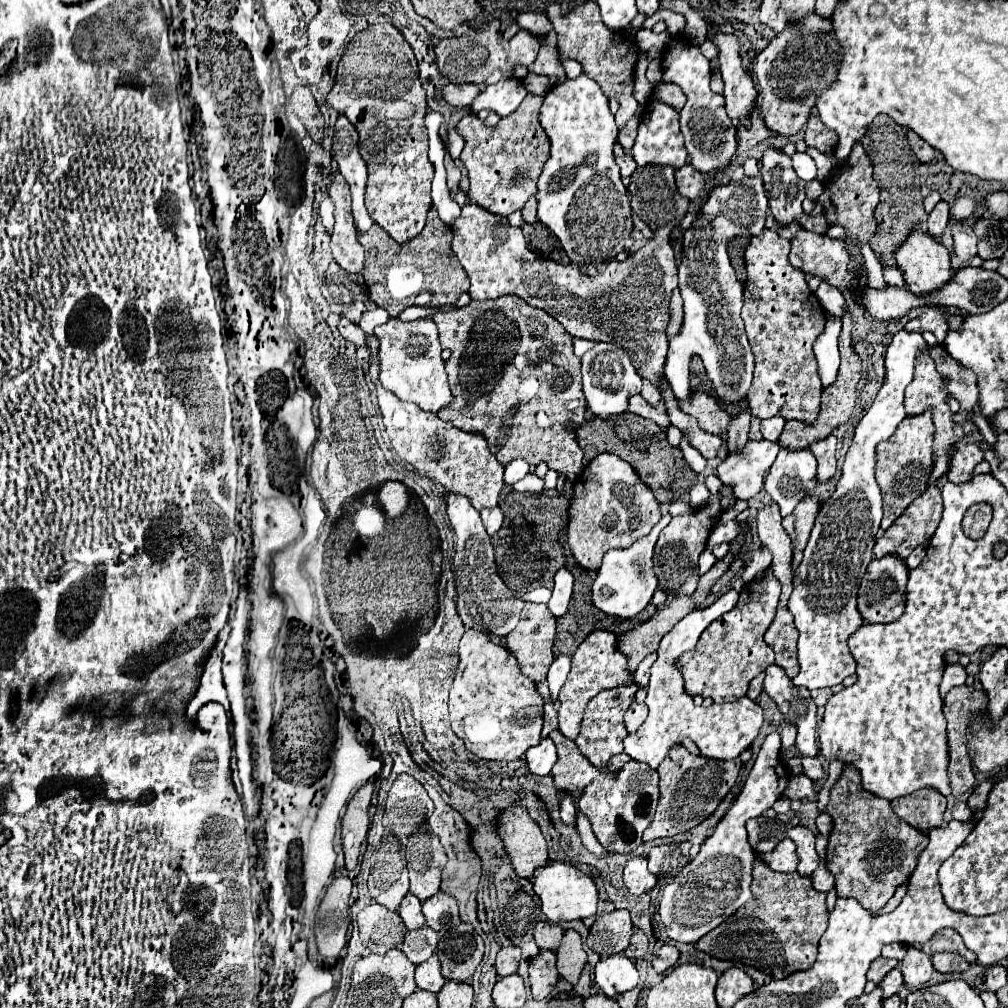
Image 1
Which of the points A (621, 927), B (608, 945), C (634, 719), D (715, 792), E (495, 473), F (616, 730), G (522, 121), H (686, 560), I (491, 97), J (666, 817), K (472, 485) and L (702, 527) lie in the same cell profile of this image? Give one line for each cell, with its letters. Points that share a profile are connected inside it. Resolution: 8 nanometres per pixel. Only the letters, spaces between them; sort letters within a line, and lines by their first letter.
A B
C
D J
E K
F
G
H L
I

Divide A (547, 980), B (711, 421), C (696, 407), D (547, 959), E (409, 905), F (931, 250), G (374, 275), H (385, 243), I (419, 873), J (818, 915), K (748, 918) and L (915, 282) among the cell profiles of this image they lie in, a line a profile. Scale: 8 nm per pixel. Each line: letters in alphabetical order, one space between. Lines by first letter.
A D
B C
E
F L
G H
I
J K

